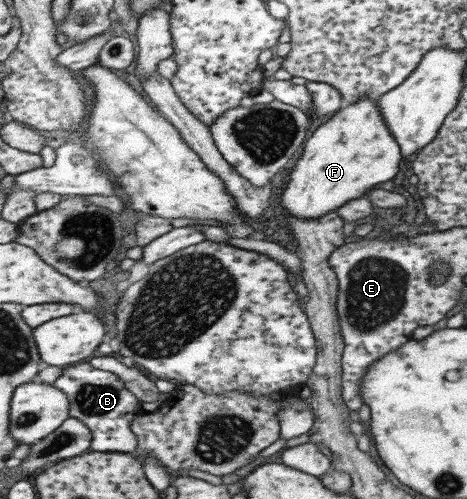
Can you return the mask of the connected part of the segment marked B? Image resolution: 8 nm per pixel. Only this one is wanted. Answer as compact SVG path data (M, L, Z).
M82 362L66 366L53 385L67 393L71 403L71 417L83 420L89 425L93 435L93 451L135 455L139 443L133 432L132 422L137 416L143 414L143 406L139 397L127 389L125 381L119 375L99 370L89 362Z

